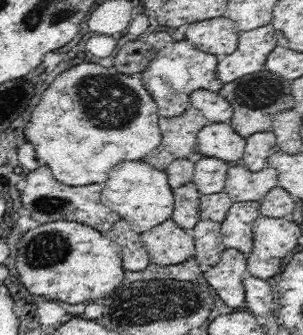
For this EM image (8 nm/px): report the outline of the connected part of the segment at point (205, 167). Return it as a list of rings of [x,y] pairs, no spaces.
[[[214,157],[201,158],[194,165],[192,182],[203,195],[224,191],[228,169],[226,161]]]

